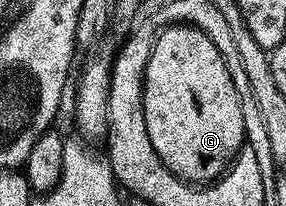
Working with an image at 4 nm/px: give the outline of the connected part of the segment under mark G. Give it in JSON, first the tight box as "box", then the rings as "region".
{"box":[142,25,246,183],"region":[[[167,25],[159,32],[146,64],[142,102],[148,139],[152,139],[156,155],[160,155],[164,167],[171,169],[183,181],[209,183],[221,177],[246,141],[244,111],[236,83],[232,83],[232,75],[228,75],[228,67],[220,51],[216,51],[216,43],[212,43],[212,39],[194,25]]]}

